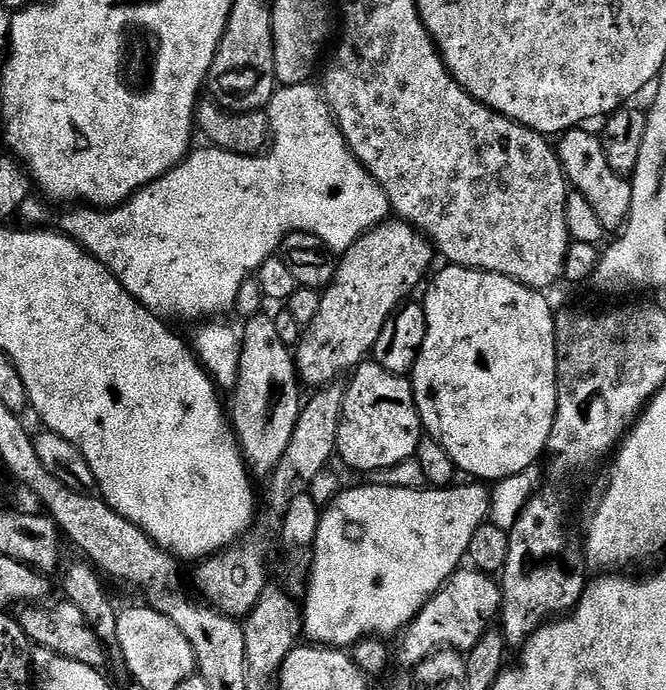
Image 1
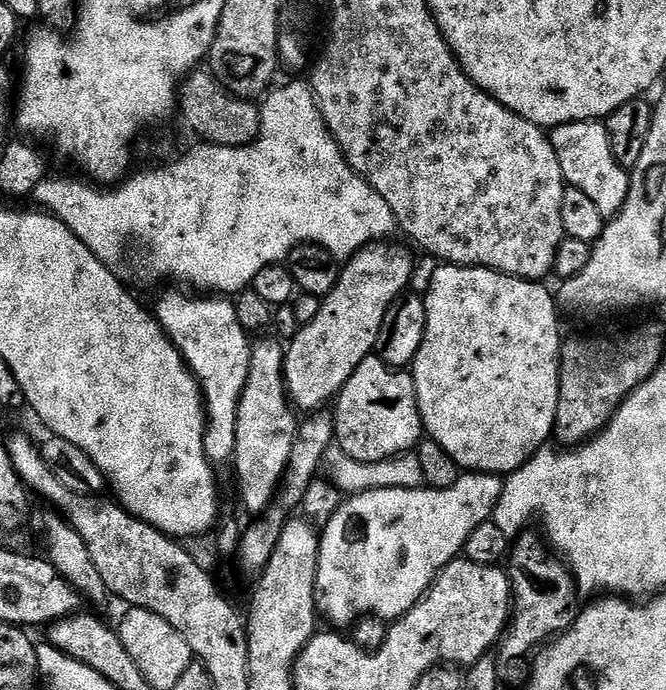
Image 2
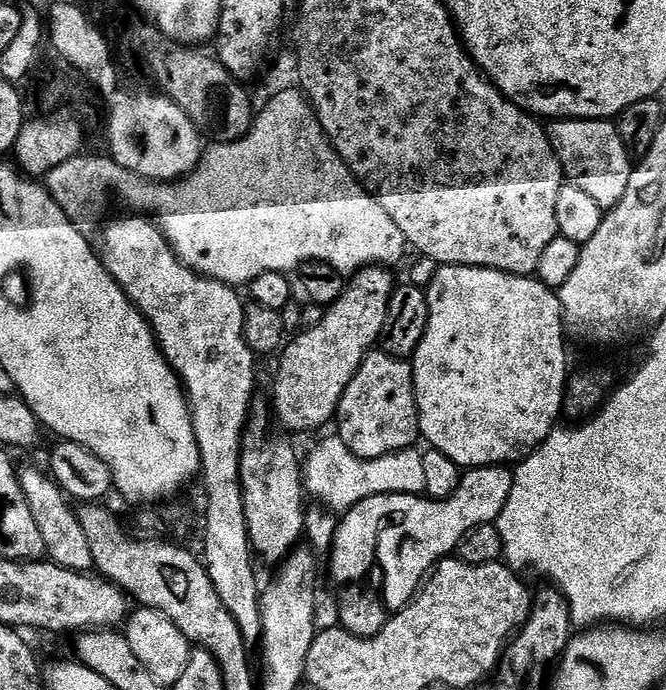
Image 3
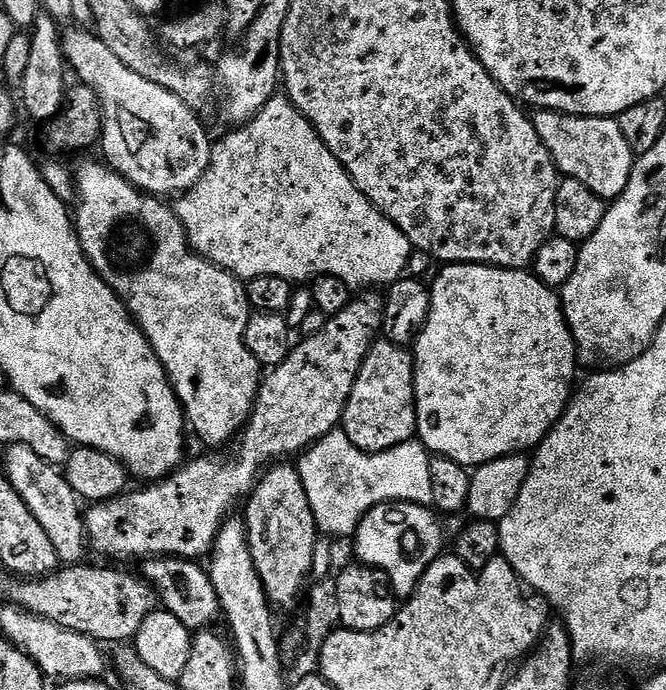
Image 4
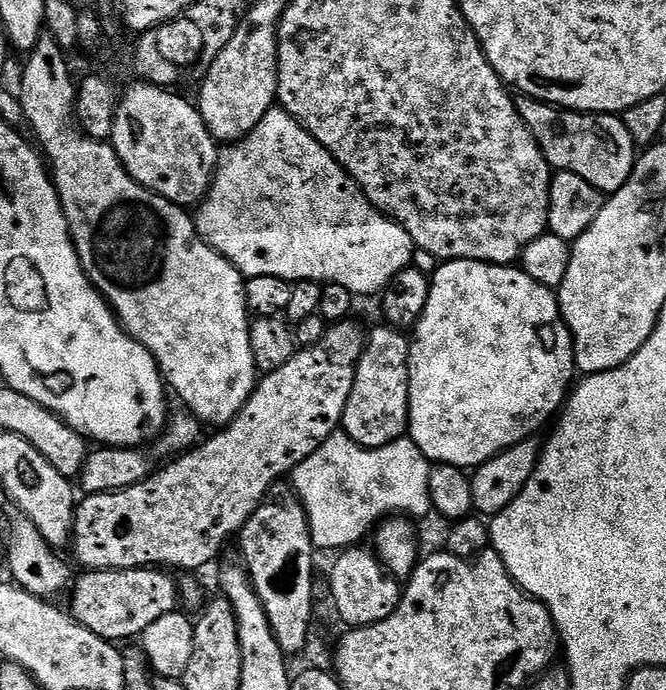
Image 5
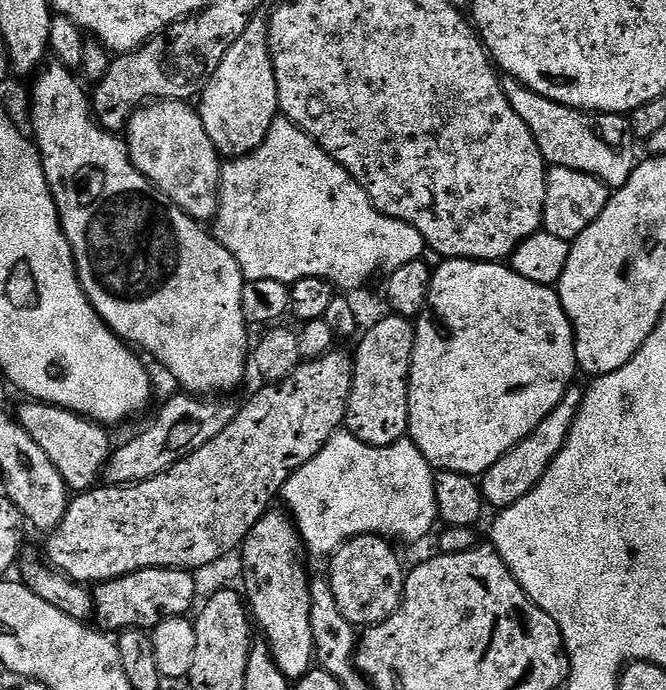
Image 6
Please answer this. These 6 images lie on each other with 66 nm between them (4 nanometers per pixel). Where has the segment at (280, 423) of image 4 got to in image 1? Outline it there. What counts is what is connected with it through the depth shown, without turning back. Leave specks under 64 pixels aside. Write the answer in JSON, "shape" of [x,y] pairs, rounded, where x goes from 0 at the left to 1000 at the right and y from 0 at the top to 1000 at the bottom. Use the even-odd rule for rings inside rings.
{"shape":[[[584,316],[565,330],[557,330],[550,341],[538,345],[538,351],[532,351],[532,357],[520,361],[509,372],[502,403],[485,419],[477,457],[471,467],[455,477],[450,496],[441,506],[449,549],[461,561],[464,557],[464,564],[473,565],[506,552],[515,539],[527,541],[535,529],[548,526],[562,496],[568,496],[568,484],[583,457],[620,428],[619,422],[629,414],[637,399],[644,399],[643,387],[649,383],[649,371],[652,372],[652,361],[644,354],[643,343],[599,316]]]}

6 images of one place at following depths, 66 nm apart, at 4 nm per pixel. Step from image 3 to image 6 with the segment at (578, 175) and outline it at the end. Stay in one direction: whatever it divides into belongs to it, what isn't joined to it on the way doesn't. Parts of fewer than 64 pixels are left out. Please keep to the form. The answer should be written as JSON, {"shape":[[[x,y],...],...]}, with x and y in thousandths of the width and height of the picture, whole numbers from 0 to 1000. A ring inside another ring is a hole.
{"shape":[[[757,110],[754,120],[772,165],[796,183],[808,217],[827,242],[886,252],[919,275],[928,275],[943,262],[958,236],[958,204],[949,194],[947,178],[935,167],[890,165],[869,157],[851,157],[814,136],[802,136],[802,130],[778,120],[769,110]]]}

